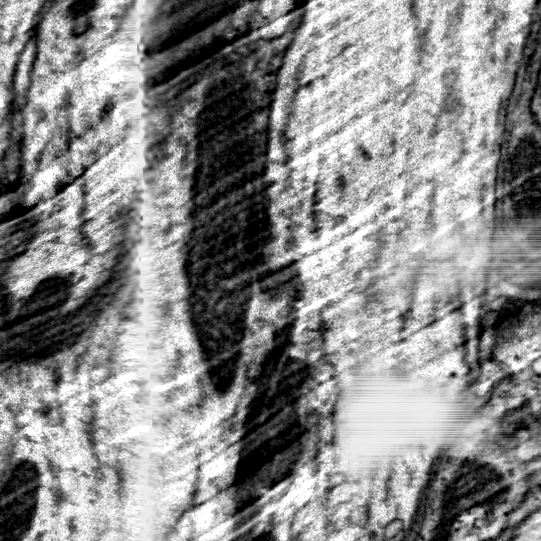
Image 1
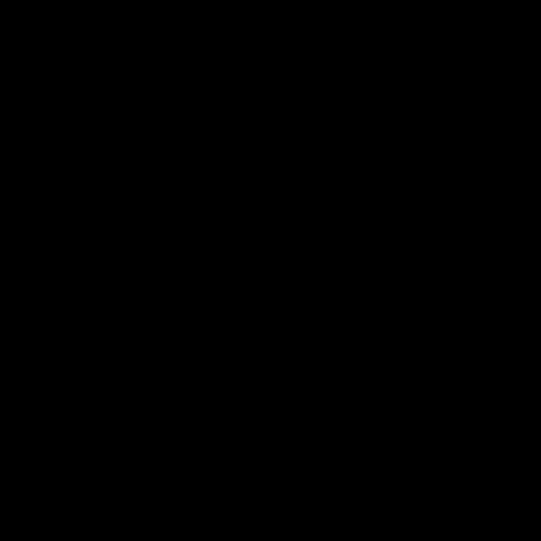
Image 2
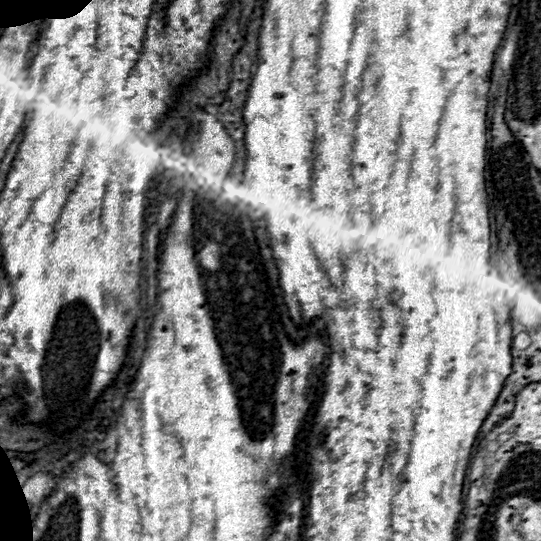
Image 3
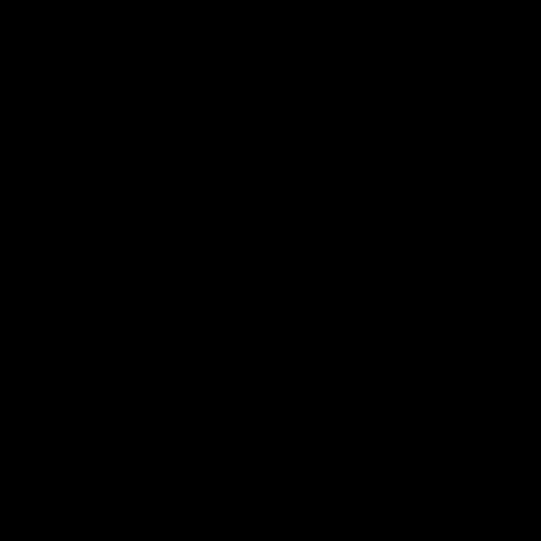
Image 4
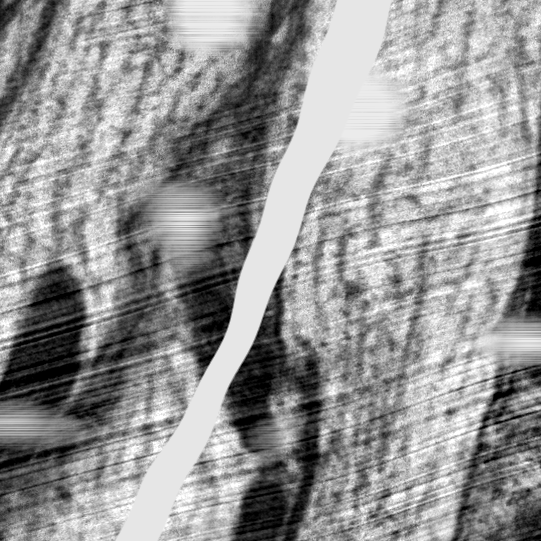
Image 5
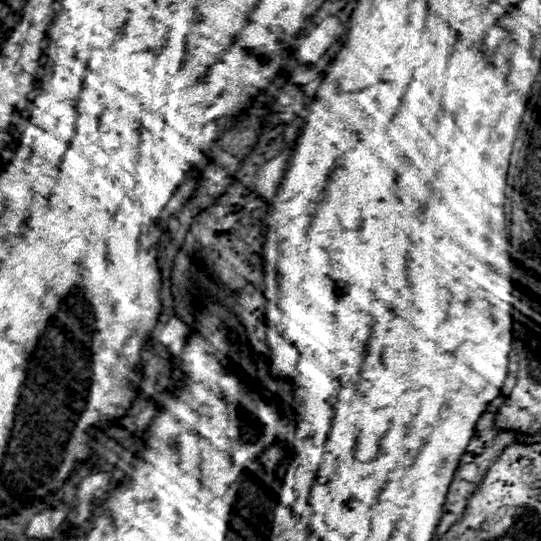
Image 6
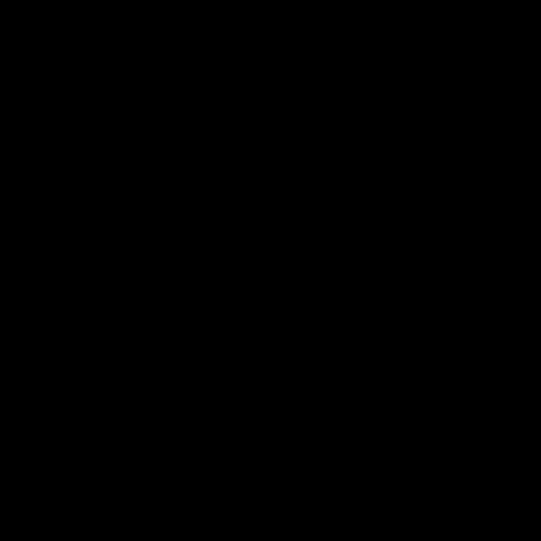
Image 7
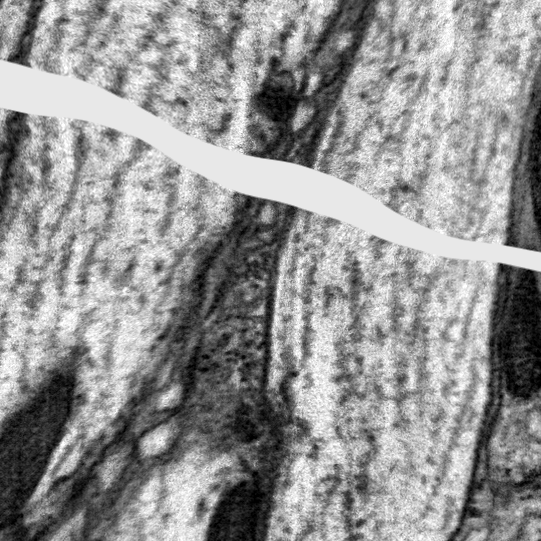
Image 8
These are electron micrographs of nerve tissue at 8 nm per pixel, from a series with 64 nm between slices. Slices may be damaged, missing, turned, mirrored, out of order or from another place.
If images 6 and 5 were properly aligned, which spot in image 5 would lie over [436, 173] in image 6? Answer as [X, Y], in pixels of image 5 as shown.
[463, 177]

